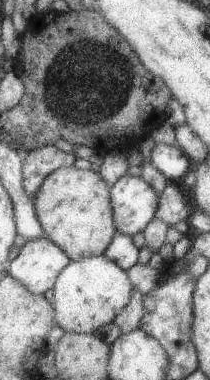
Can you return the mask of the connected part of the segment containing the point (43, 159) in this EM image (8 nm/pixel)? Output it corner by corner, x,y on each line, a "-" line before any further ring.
53,144
31,150
22,167
23,187
34,197
47,175
60,167
73,166
76,158

